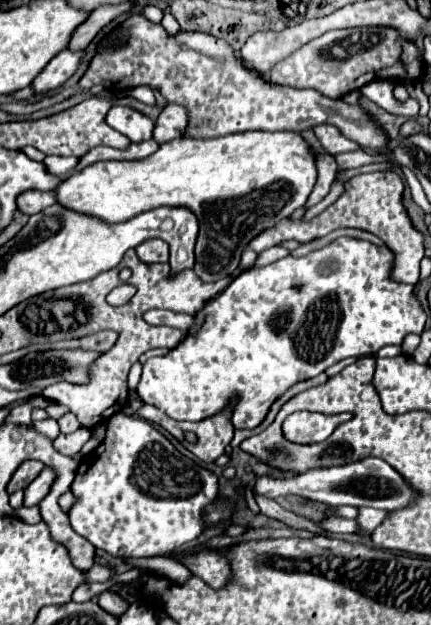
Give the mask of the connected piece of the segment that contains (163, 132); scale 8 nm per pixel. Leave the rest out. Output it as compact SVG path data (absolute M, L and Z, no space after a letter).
M167 104L163 108L163 112L159 114L157 122L155 122L152 138L158 144L162 144L182 137L187 130L187 120L189 118L185 118L185 108L183 106Z

